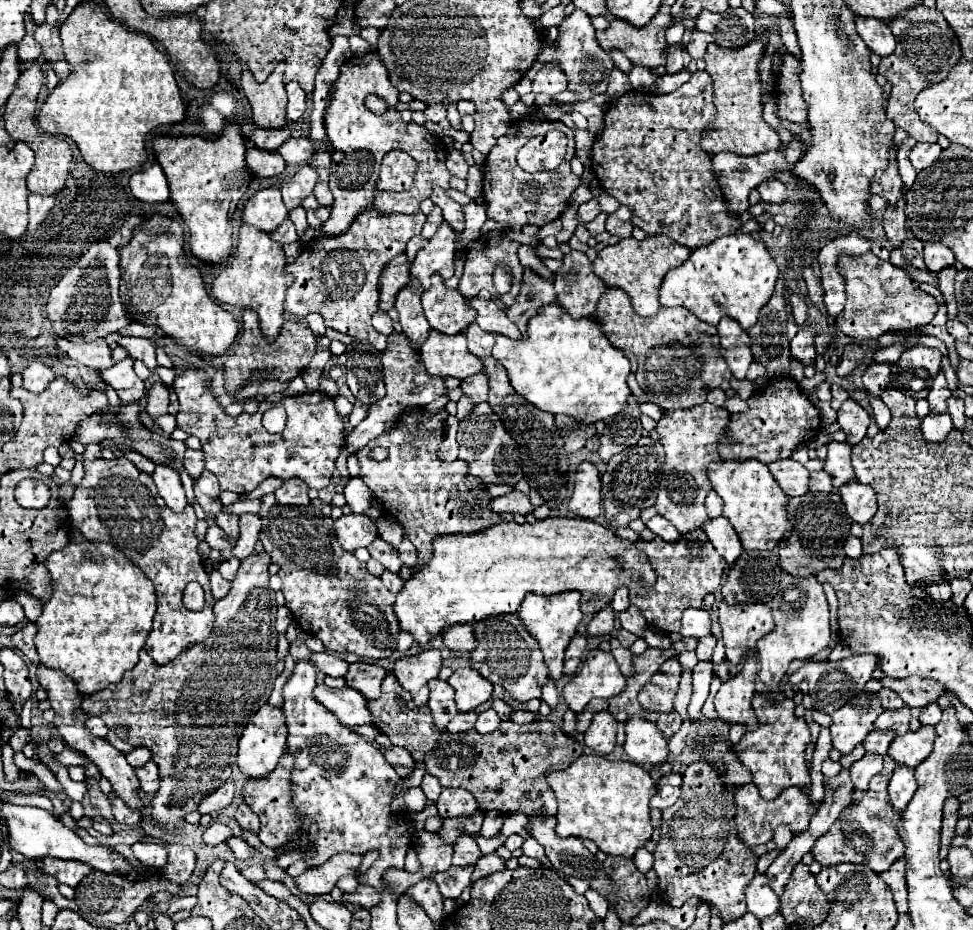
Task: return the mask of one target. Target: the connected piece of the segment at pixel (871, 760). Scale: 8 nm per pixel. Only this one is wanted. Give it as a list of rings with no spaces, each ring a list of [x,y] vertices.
[[[866,752],[850,768],[850,776],[852,776],[854,788],[860,790],[860,792],[866,792],[870,778],[876,776],[876,774],[880,774],[880,770],[882,770],[882,756],[872,754],[872,752]]]

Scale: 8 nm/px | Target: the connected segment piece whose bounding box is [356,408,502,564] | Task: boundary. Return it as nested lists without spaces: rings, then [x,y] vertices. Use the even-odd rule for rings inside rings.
[[[412,408],[400,414],[396,426],[368,446],[356,452],[360,462],[360,478],[372,490],[374,498],[382,504],[384,514],[394,518],[404,528],[404,538],[418,550],[418,564],[430,558],[432,538],[446,534],[474,534],[502,522],[502,516],[490,512],[488,486],[468,474],[468,462],[444,462],[438,458],[438,448],[446,436],[448,412],[428,412],[426,408]],[[384,446],[390,454],[382,462],[368,458],[368,452]]]

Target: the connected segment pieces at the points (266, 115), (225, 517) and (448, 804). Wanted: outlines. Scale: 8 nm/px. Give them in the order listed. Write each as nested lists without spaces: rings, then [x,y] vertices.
[[[280,62],[264,84],[258,84],[248,68],[242,72],[240,86],[250,100],[254,114],[252,120],[260,128],[280,128],[286,124],[286,92],[282,82],[284,68],[286,62]]]
[[[220,512],[220,514],[216,516],[216,524],[218,524],[228,536],[238,538],[238,530],[240,530],[240,526],[238,526],[238,516],[236,516],[236,514]]]
[[[444,788],[436,806],[440,818],[460,816],[460,814],[470,816],[478,810],[478,804],[474,804],[474,796],[470,796],[470,792],[464,792],[460,788]]]

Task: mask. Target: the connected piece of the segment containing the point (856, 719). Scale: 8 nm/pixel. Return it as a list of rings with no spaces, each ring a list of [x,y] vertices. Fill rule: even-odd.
[[[862,692],[858,698],[850,700],[842,708],[832,714],[832,746],[840,750],[840,754],[850,754],[864,738],[872,732],[872,724],[882,712],[882,704],[878,694]]]

